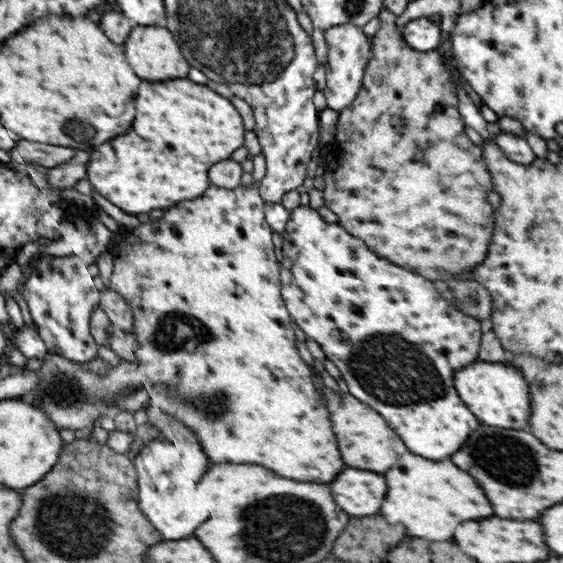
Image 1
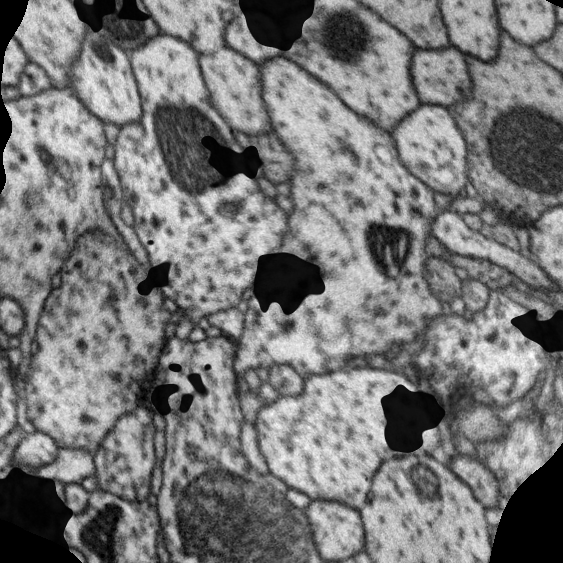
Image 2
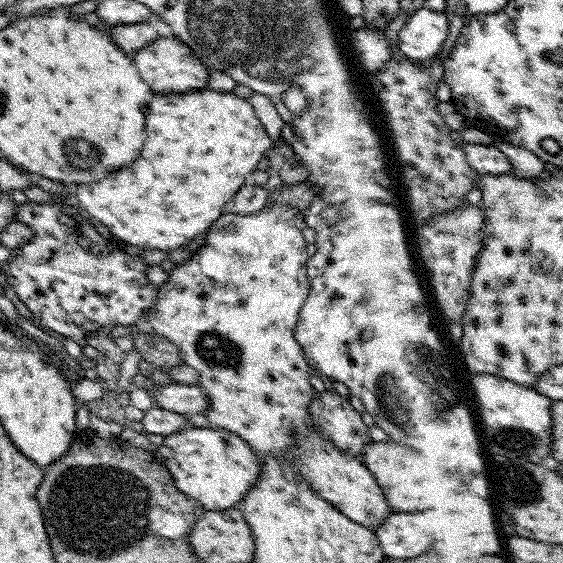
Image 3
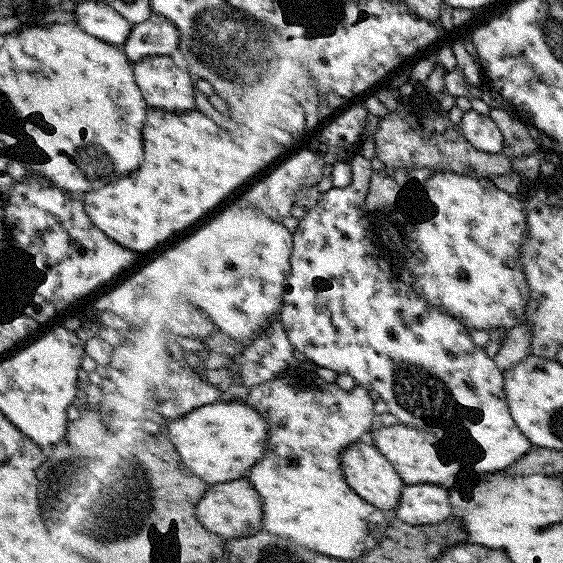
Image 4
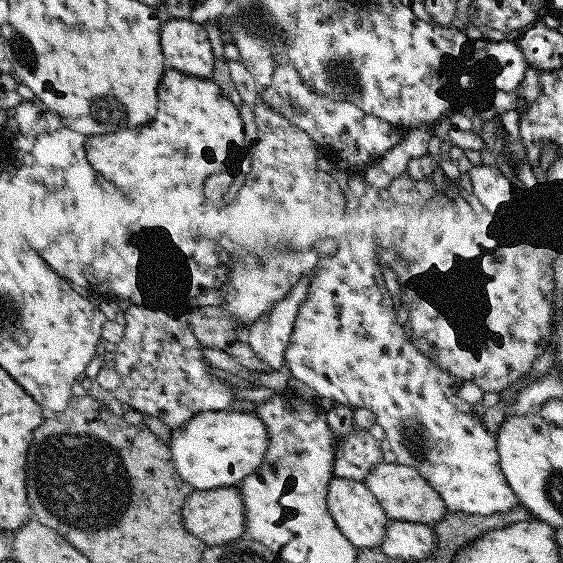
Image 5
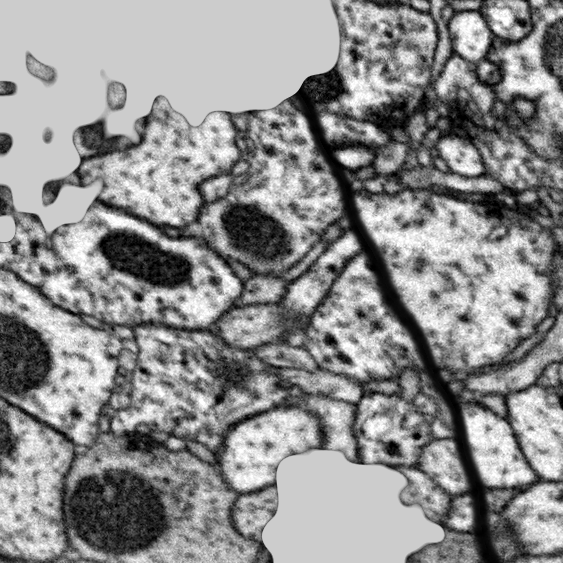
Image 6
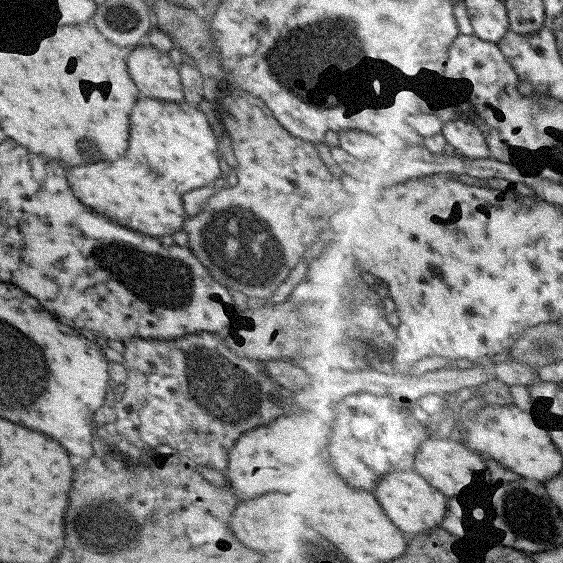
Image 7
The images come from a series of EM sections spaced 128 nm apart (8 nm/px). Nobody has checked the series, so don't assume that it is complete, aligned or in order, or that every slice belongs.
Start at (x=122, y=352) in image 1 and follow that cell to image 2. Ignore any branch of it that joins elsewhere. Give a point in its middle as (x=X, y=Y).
(x=446, y=285)

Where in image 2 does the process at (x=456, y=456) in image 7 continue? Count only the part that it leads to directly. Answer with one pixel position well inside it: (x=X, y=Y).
(x=230, y=77)

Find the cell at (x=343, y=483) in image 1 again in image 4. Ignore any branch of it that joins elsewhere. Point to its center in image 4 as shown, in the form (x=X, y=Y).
(x=421, y=505)

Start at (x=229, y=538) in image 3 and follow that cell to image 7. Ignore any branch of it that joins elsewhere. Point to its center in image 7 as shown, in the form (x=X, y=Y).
(x=266, y=524)

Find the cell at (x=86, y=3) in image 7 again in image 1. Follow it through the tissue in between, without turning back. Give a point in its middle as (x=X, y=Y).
(x=141, y=0)

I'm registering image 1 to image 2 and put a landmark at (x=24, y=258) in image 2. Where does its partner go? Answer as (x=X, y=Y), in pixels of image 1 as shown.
(x=535, y=203)

